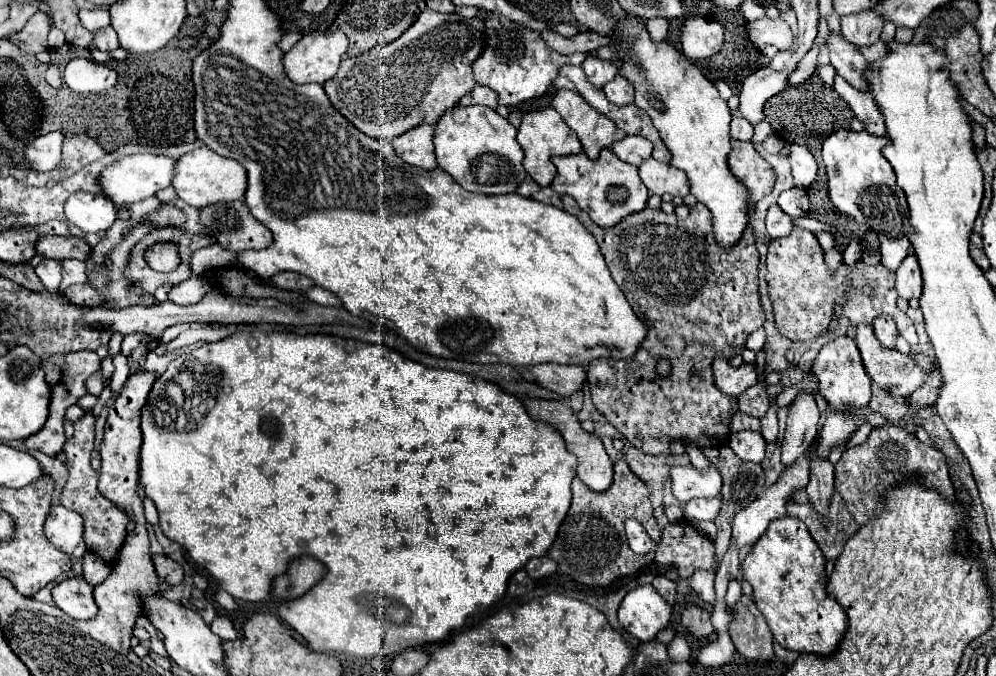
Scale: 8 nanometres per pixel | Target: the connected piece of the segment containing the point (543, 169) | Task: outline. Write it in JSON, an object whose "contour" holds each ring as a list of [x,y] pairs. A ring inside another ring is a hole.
{"contour":[[[552,107],[530,111],[522,117],[522,125],[518,129],[518,143],[524,151],[524,169],[542,187],[548,187],[556,175],[556,167],[552,165],[554,155],[576,155],[582,151],[582,145],[576,133],[564,123],[564,119]]]}

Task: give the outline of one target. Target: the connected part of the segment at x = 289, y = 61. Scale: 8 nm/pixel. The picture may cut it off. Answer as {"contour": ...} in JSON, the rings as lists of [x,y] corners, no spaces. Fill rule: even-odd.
{"contour":[[[308,33],[286,55],[284,71],[294,83],[320,83],[332,79],[348,49],[344,33]]]}

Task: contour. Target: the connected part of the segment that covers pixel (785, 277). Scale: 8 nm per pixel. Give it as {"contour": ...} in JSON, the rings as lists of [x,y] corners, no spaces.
{"contour":[[[794,229],[788,237],[772,239],[768,245],[768,291],[774,305],[774,317],[778,331],[788,339],[808,341],[828,331],[830,317],[836,305],[846,305],[850,291],[850,275],[854,267],[840,265],[836,271],[824,263],[824,251],[818,239],[804,229]]]}

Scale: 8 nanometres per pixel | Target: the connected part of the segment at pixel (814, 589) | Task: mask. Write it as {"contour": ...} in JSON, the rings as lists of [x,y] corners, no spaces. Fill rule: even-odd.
{"contour":[[[786,517],[770,523],[742,561],[742,579],[752,585],[754,601],[782,647],[816,655],[830,655],[838,647],[848,625],[846,613],[826,595],[824,555],[800,519]]]}

